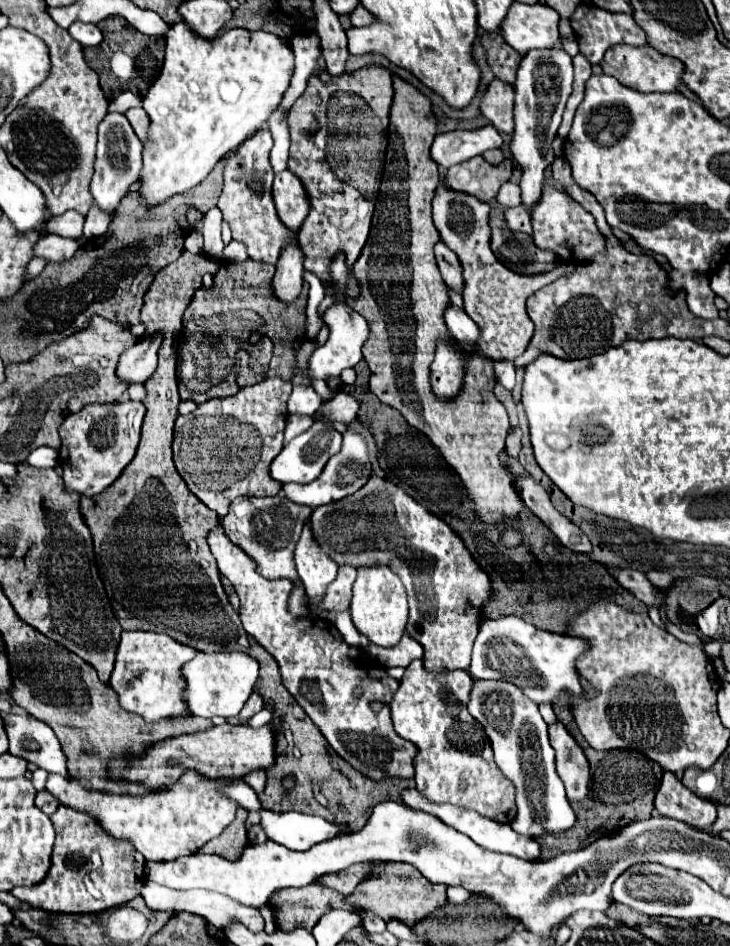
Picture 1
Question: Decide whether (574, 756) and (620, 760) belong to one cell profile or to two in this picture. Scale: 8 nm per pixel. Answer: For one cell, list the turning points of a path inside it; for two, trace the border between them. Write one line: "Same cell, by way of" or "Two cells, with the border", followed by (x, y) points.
Two cells, with the border (559, 722), (562, 722), (562, 725), (567, 727), (570, 735), (578, 742), (578, 745), (584, 750), (584, 755), (588, 758), (591, 775), (588, 797)

